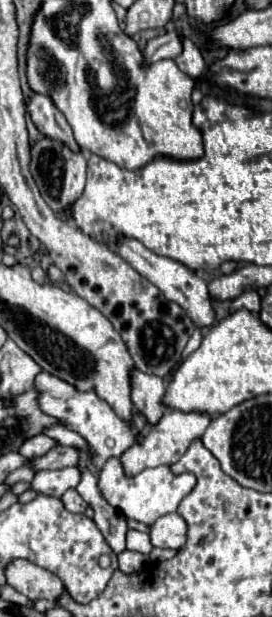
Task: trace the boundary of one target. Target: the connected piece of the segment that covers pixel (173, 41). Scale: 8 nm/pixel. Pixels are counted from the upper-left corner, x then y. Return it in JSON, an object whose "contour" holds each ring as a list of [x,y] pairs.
{"contour":[[[171,31],[149,39],[143,49],[143,59],[147,59],[147,63],[155,63],[159,59],[175,59],[181,51],[183,51],[183,35]]]}

